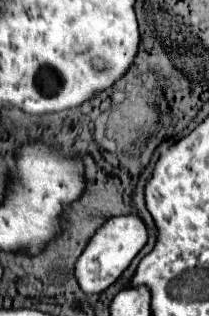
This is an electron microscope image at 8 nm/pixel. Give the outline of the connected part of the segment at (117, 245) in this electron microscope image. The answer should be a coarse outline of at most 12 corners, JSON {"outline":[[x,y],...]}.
{"outline":[[137,215],[111,217],[75,263],[87,295],[105,291],[147,243]]}

